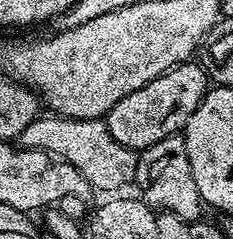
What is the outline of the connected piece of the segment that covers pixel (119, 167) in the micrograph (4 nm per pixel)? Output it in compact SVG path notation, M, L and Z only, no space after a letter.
M49 113L31 121L31 125L27 125L27 129L21 135L19 143L20 146L28 147L30 151L47 151L59 159L66 159L71 165L75 165L75 169L79 169L81 178L94 192L120 192L117 191L120 187L127 186L139 175L138 152L119 145L119 141L111 137L104 118L66 119L56 113Z

